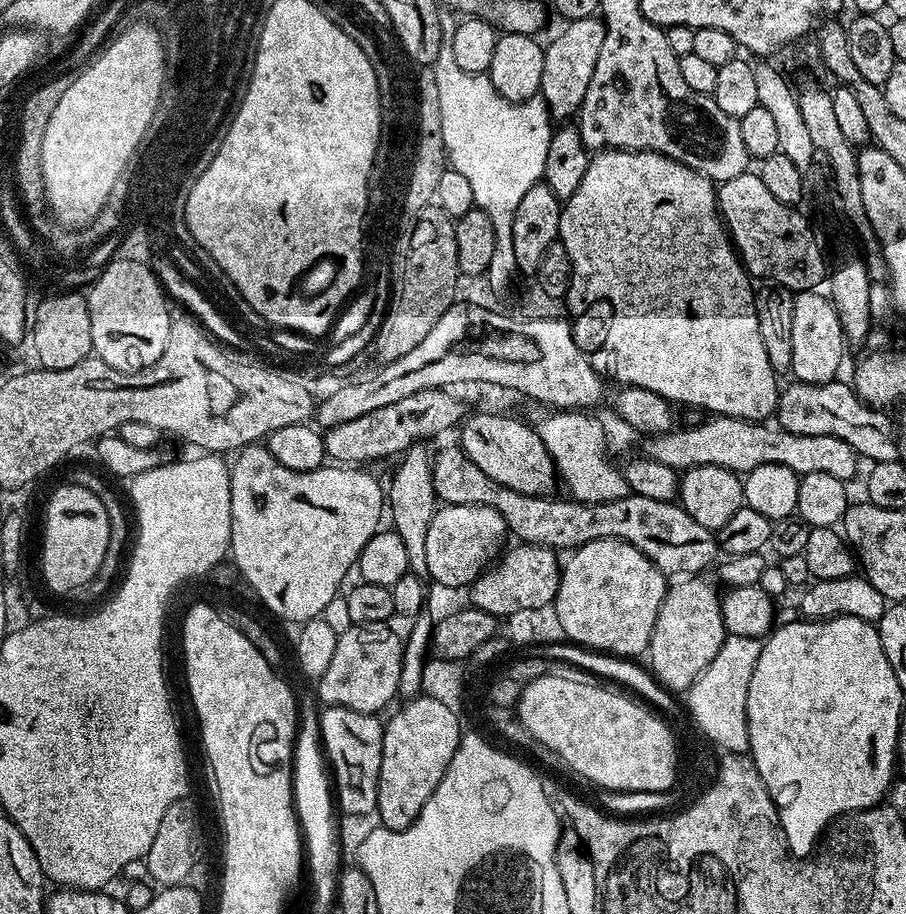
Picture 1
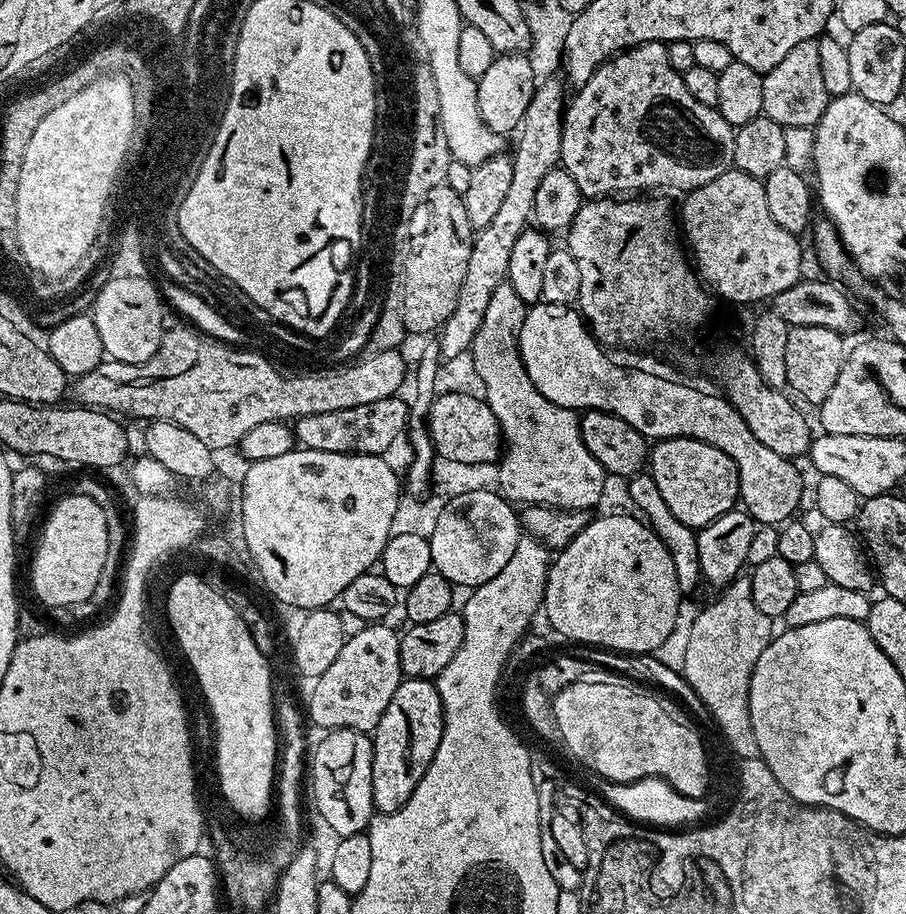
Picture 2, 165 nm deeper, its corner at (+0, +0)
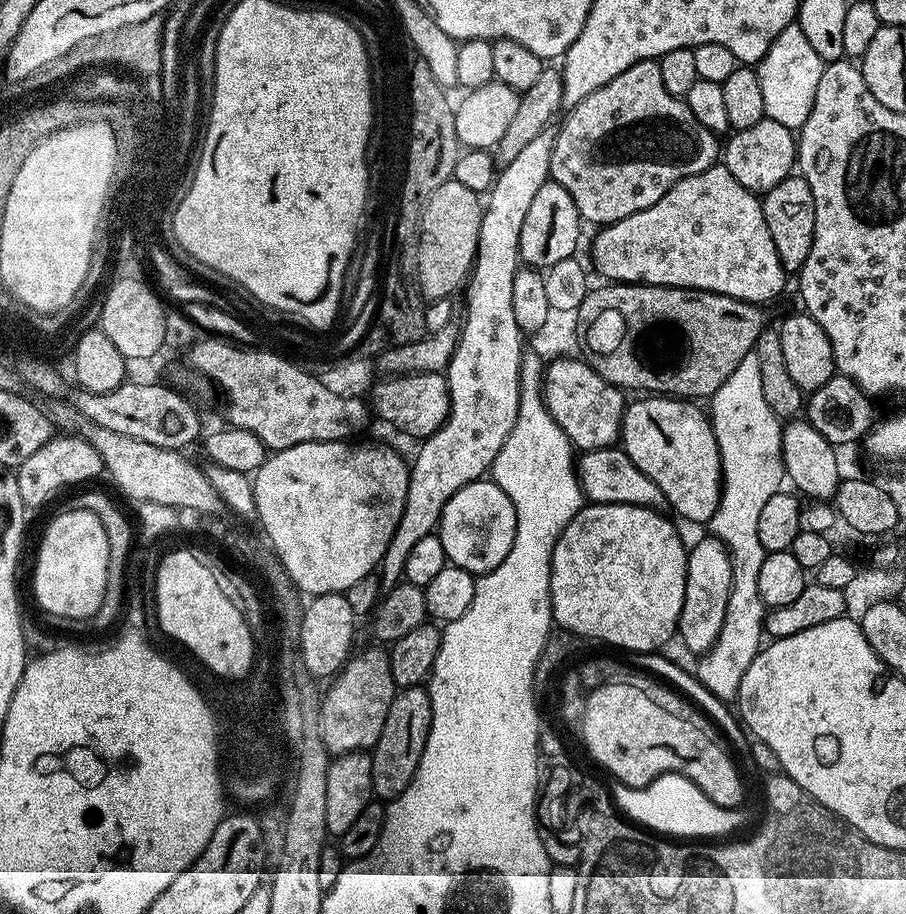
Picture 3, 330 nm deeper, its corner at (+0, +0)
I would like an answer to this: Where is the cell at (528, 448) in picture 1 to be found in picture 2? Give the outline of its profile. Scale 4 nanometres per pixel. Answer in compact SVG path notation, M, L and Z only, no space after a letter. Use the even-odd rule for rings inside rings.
M455 390L437 395L427 418L429 437L437 457L452 462L497 463L502 456L500 420L479 395Z

